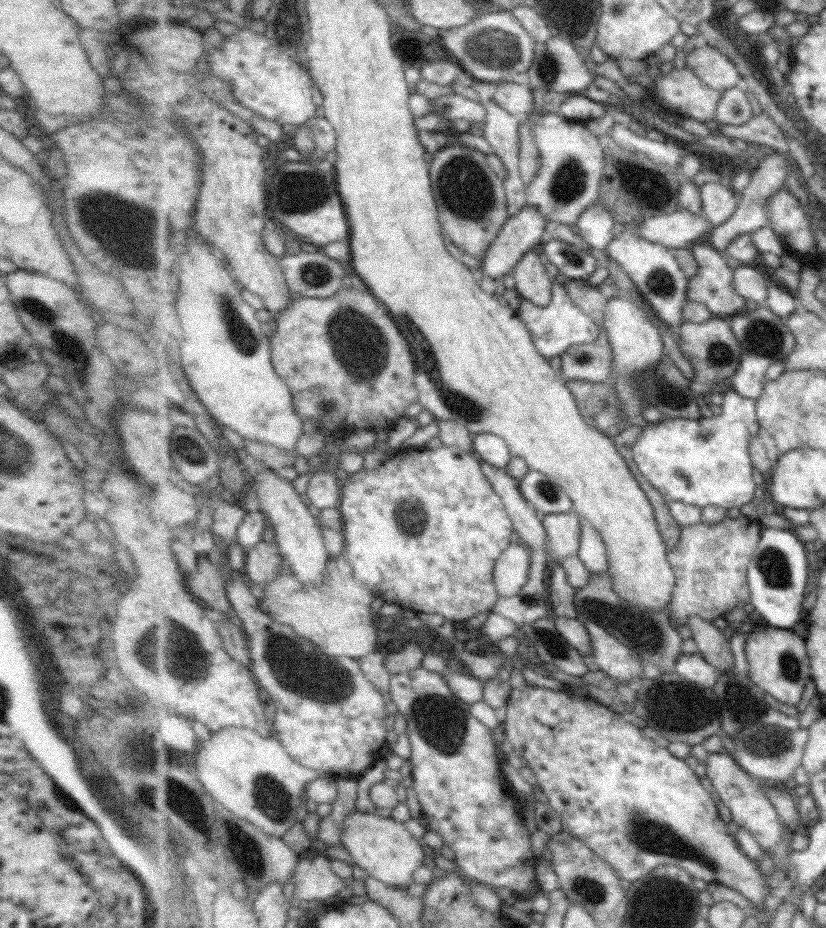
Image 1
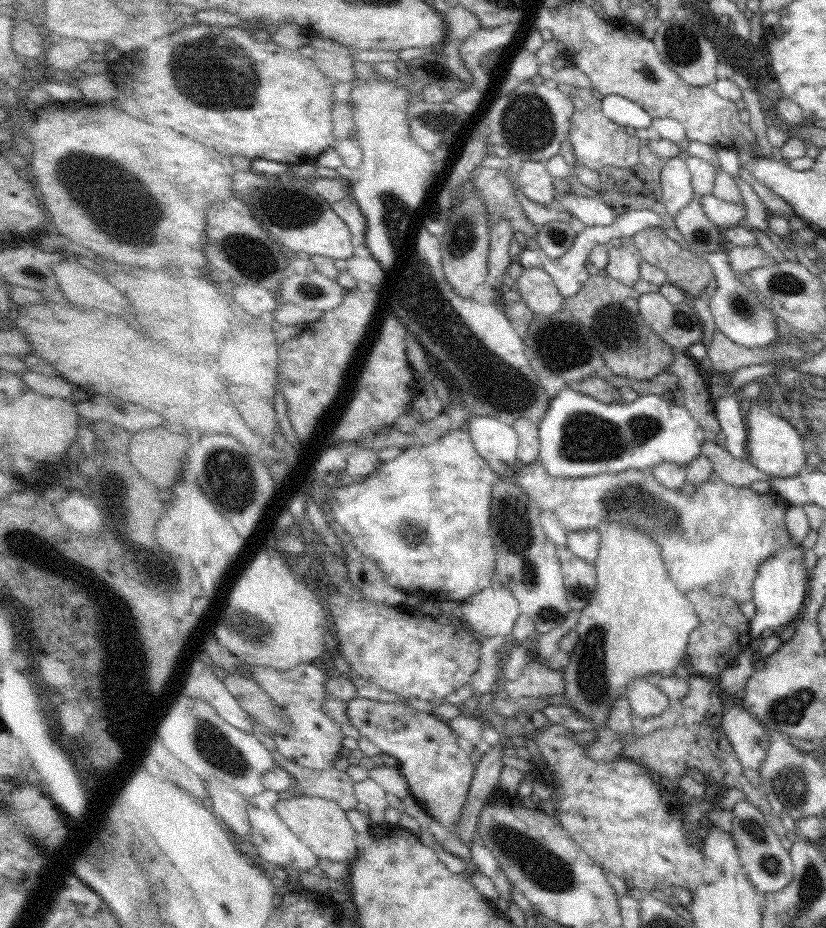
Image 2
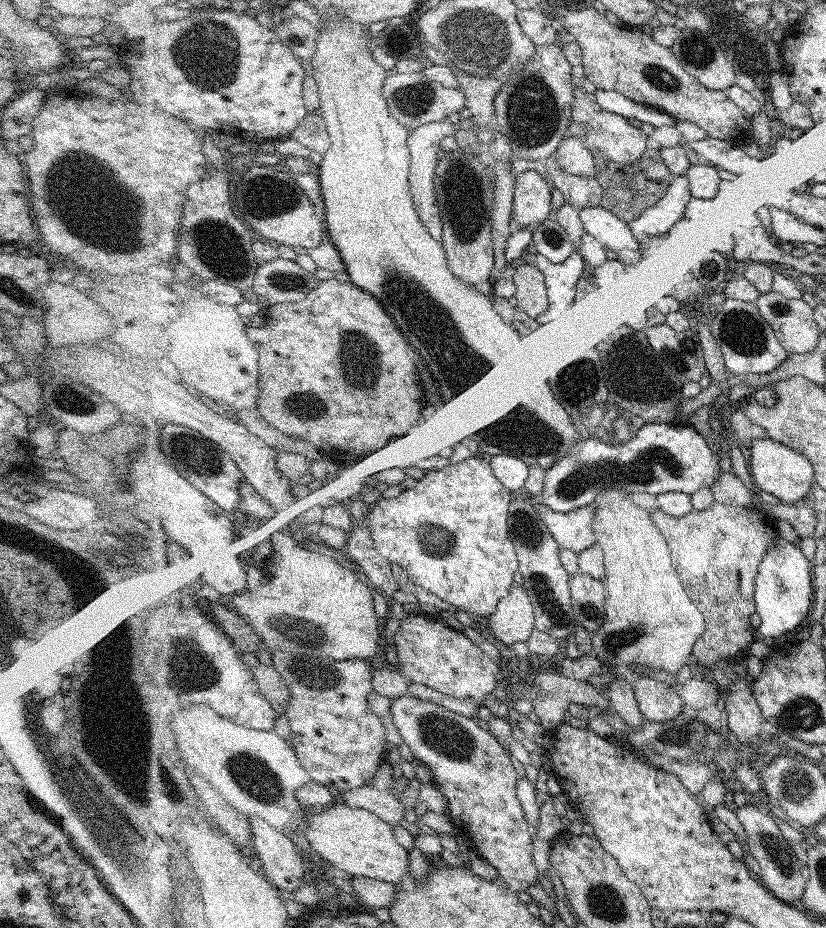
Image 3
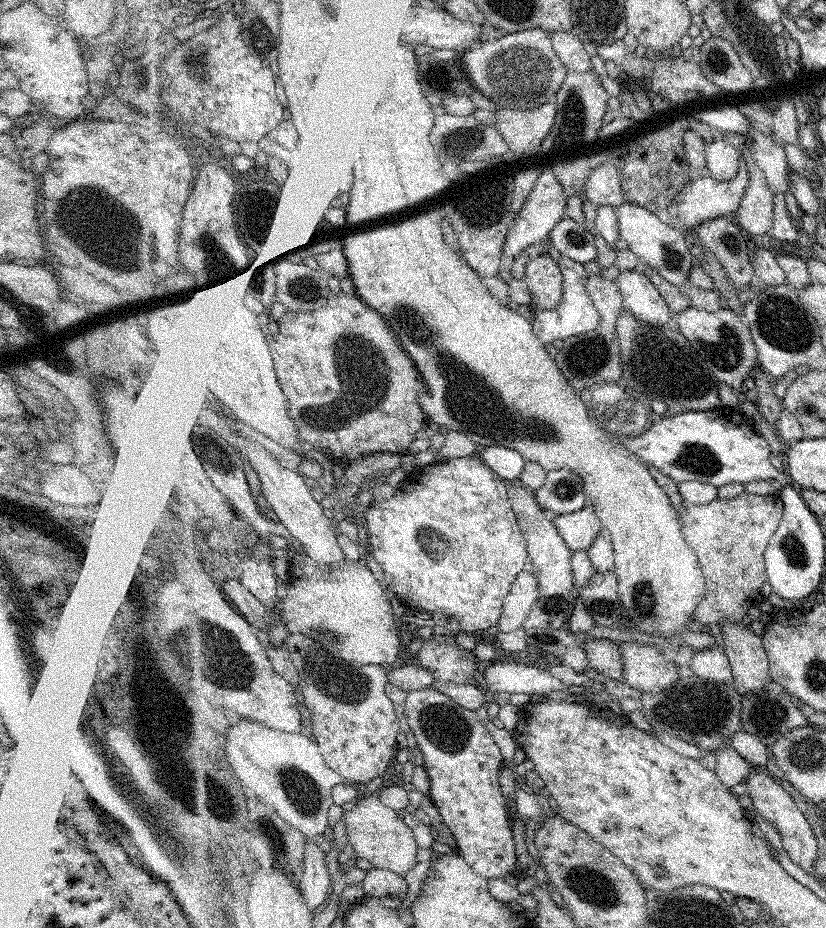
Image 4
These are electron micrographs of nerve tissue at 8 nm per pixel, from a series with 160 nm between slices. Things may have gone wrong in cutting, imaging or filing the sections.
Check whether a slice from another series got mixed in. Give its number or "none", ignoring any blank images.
none

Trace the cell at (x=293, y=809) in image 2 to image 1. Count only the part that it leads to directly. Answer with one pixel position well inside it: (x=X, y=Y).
(x=384, y=849)

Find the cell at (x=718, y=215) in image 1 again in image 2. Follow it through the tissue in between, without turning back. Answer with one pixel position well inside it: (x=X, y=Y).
(x=704, y=174)

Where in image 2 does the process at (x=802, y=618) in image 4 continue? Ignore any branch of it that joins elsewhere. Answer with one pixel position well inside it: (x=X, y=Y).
(x=797, y=690)

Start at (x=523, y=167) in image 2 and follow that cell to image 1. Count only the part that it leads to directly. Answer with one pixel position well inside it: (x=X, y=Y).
(x=524, y=233)

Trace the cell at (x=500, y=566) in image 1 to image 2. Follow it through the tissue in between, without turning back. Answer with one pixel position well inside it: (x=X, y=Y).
(x=495, y=614)

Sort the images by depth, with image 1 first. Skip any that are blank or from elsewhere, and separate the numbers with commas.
1, 4, 3, 2

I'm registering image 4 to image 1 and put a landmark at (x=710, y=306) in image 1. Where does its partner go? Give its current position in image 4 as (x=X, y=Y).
(x=727, y=290)

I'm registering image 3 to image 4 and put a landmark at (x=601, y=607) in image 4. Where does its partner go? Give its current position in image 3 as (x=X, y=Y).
(x=600, y=619)

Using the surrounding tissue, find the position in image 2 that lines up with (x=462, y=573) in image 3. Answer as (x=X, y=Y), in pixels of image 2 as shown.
(x=439, y=567)

